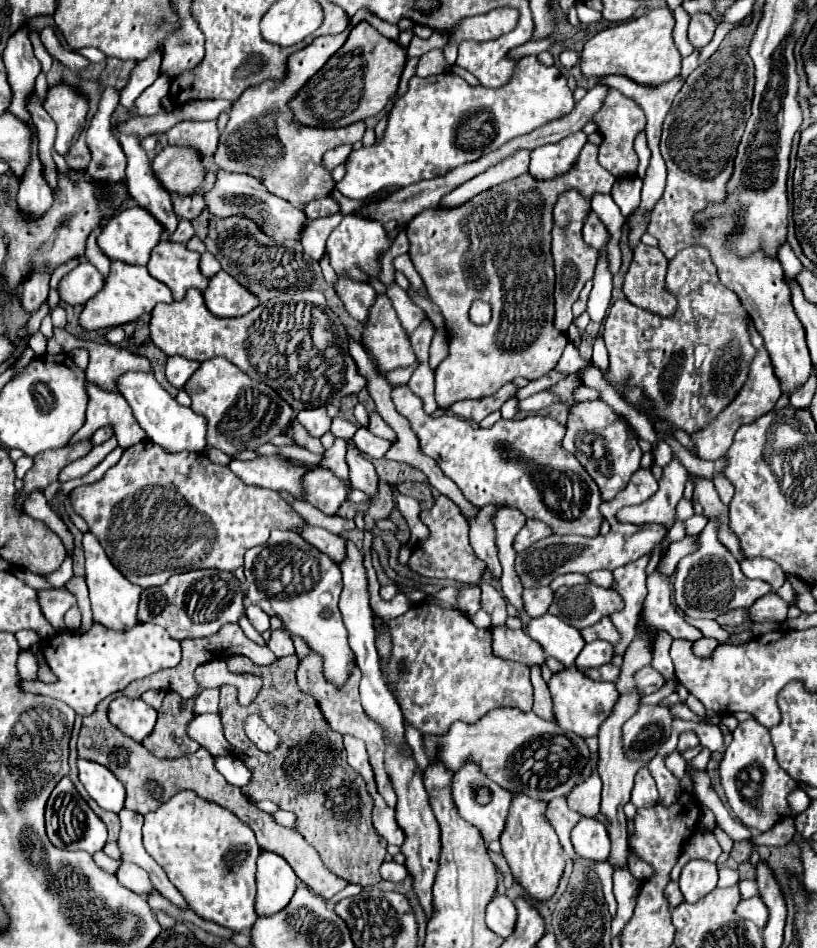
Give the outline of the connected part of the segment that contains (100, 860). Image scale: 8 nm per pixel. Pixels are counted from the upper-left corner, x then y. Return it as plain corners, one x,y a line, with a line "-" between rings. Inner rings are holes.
96,851
94,853
94,861
104,869
104,871
108,871
108,873
116,873
116,869
118,869
118,865
120,865
120,861
114,861
114,859
110,859
104,851

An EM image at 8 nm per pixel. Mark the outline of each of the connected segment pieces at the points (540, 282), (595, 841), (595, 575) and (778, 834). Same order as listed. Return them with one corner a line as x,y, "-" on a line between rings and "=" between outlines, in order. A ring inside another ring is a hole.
610,89
610,95
606,95
602,109
598,109
598,115
594,115
592,121
598,125
598,133
602,135
600,157
598,145
586,143
582,147
582,155
578,155
574,171
562,175
562,179
538,181
530,179
530,173
522,173
518,179
510,179
510,183
500,183
498,187
490,187
490,191
482,191
482,195
476,195
462,207
454,207
454,211
440,211
440,207
426,209
408,223
406,235
410,241
410,259
420,273
432,303
440,305
440,313
446,319
446,331
450,335
450,355
436,369
436,403
440,409
448,409
462,399
494,395
502,385
516,377
526,377
530,381
538,379
558,365
568,339
554,327
554,259
550,253
552,207
562,191
578,189
582,195
592,197
594,193
610,193
616,177
636,175
638,155
634,151
634,137
646,125
642,107
618,89
-
476,299
492,305
492,321
488,325
474,325
468,317
468,309
=
582,819
572,829
572,843
574,843
574,849
580,857
586,857
592,861
606,861
610,857
610,837
606,835
606,827
596,819
=
608,570
593,571
592,573
589,573
587,577
590,579
590,583
606,589
610,589
614,585
613,574
=
784,819
782,823
778,823
778,827
762,833
760,837
754,839
756,845
774,845
774,847
782,847
788,845
792,839
796,837
796,827
794,827
794,819

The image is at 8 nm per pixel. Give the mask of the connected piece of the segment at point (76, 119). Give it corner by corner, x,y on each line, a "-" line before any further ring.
62,81
48,89
44,109
58,125
58,137
54,149
60,155
66,155
86,125
88,97
74,91
68,83

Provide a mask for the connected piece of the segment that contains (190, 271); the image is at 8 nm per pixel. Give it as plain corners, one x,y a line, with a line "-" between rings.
162,239
148,261
148,271
152,277
166,283
174,299
182,299
190,287
204,291
208,287
208,277
200,273
198,267
200,253
188,251
182,243
170,243

